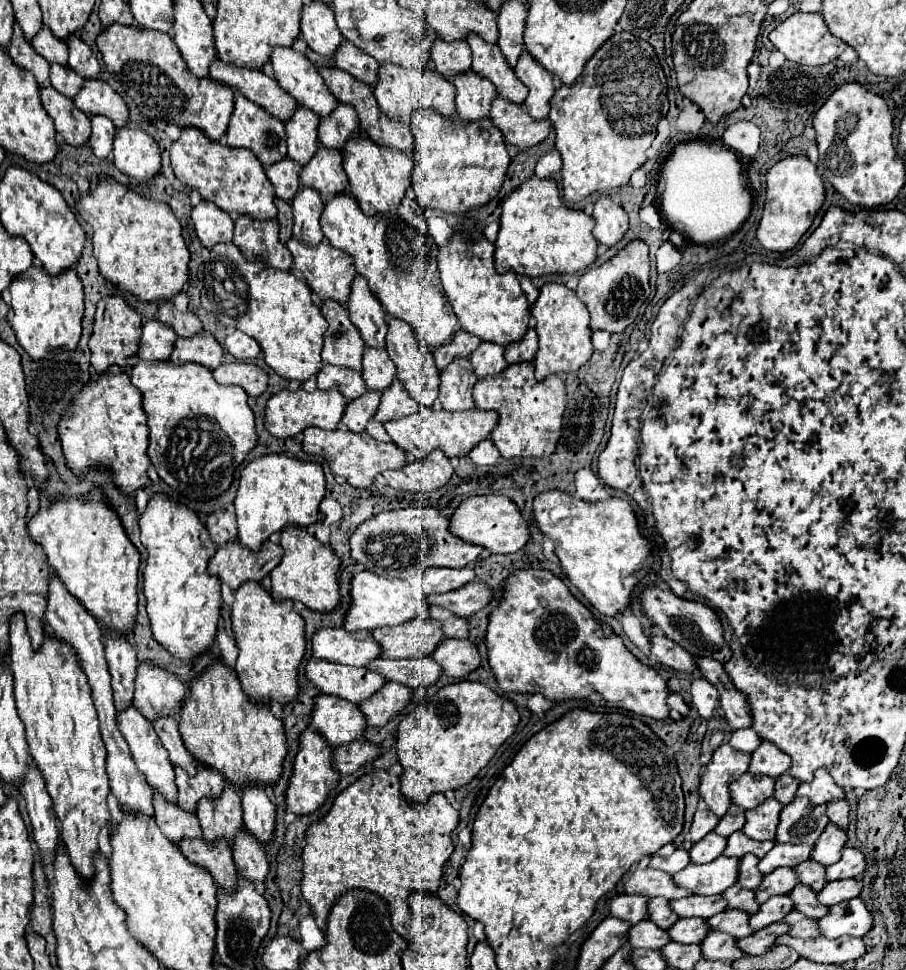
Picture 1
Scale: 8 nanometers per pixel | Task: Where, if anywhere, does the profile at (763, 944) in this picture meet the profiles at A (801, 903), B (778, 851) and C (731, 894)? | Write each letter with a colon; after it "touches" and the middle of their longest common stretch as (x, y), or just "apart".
A: apart
B: apart
C: apart

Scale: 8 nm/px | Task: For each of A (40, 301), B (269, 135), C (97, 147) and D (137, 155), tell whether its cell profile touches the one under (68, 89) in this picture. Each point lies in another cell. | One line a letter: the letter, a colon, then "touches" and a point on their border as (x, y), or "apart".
A: apart
B: apart
C: apart
D: apart

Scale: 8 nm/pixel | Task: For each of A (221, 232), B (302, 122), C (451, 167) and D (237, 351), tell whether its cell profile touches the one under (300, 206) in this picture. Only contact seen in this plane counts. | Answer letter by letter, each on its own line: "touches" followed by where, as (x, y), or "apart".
A: apart
B: apart
C: apart
D: apart

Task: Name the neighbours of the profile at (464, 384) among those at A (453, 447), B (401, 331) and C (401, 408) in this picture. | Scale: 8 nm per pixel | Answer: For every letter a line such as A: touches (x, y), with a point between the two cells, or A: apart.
A: touches (454, 411)
B: touches (438, 388)
C: apart

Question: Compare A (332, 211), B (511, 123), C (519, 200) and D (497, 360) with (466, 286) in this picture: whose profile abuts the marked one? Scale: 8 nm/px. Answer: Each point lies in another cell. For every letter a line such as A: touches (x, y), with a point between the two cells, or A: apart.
A: touches (443, 290)
B: apart
C: touches (494, 265)
D: touches (493, 342)

